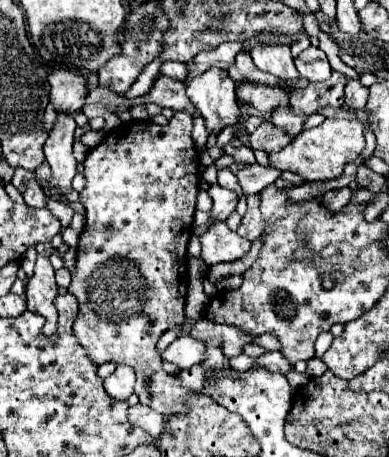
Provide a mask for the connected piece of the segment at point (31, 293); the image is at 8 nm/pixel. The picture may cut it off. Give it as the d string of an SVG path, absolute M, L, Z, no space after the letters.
M38 255L34 277L26 283L26 305L32 313L38 313L46 319L42 333L48 337L52 345L58 343L58 311L54 307L54 299L58 297L58 285L54 281L54 269L46 255Z

